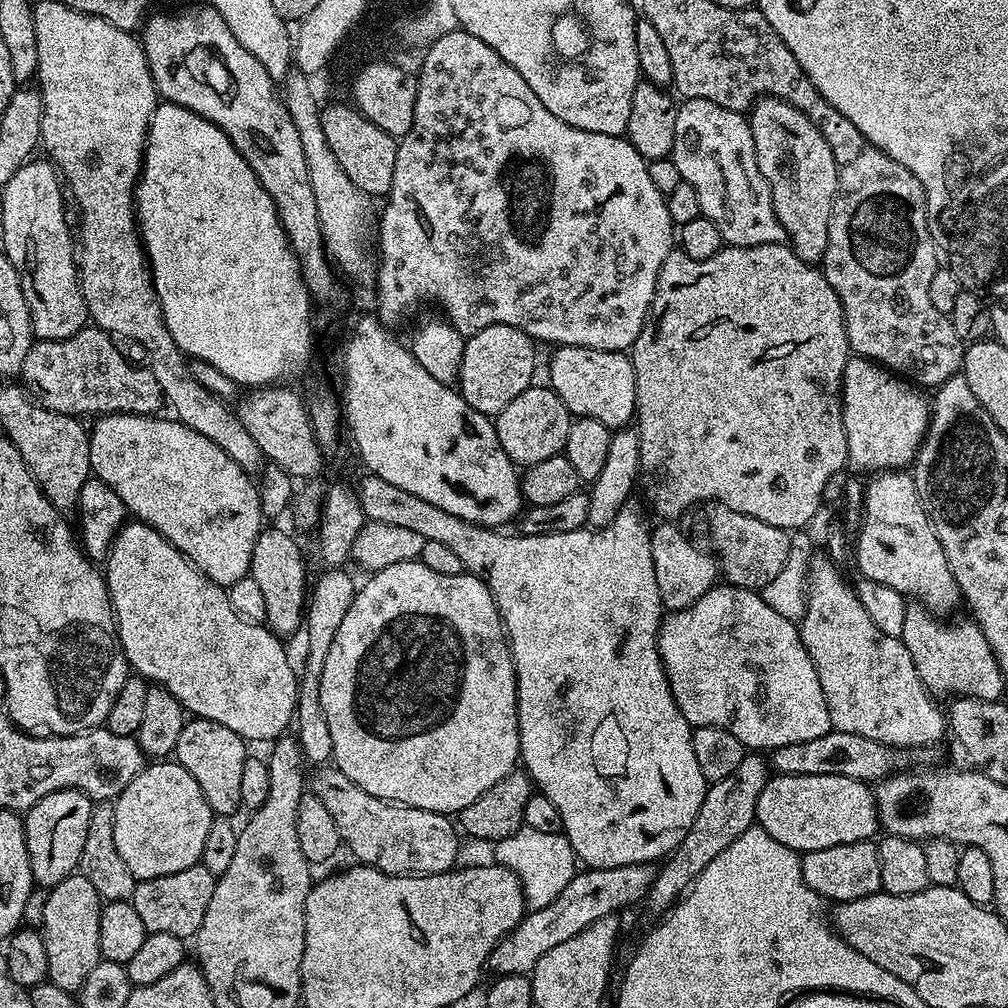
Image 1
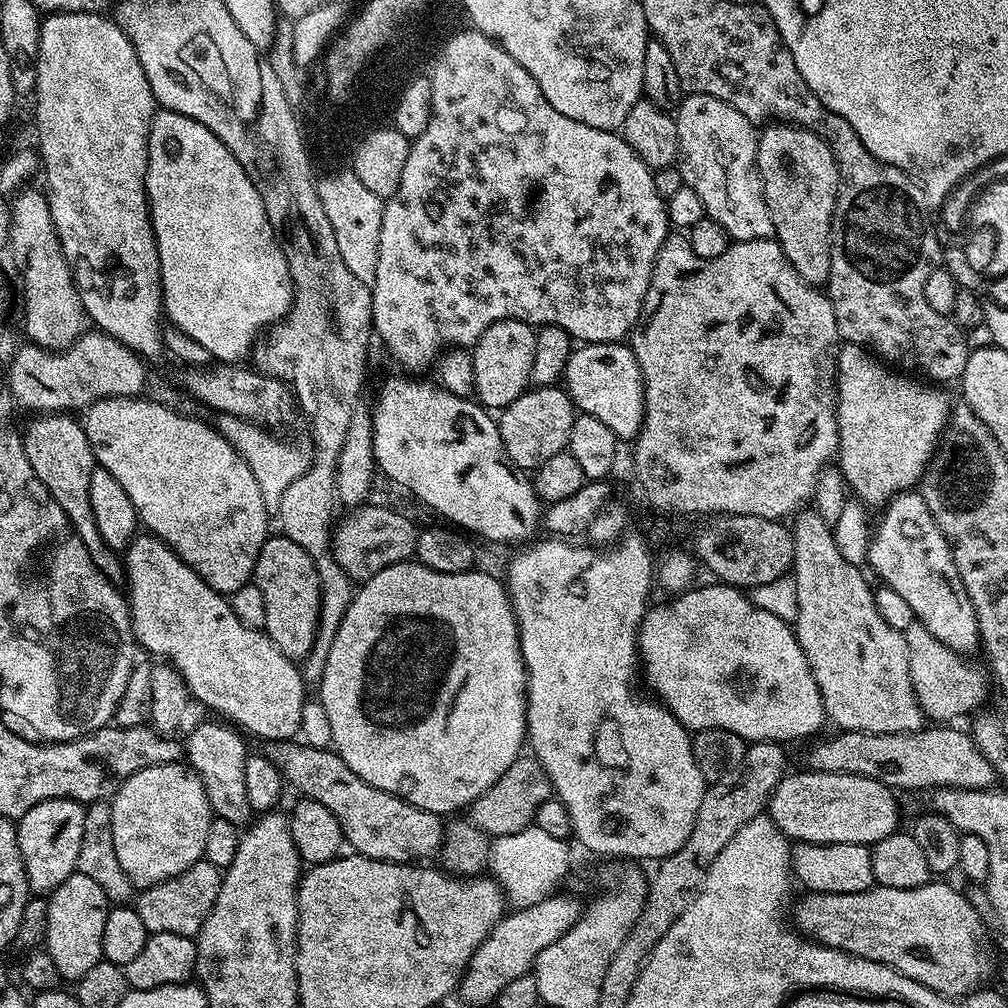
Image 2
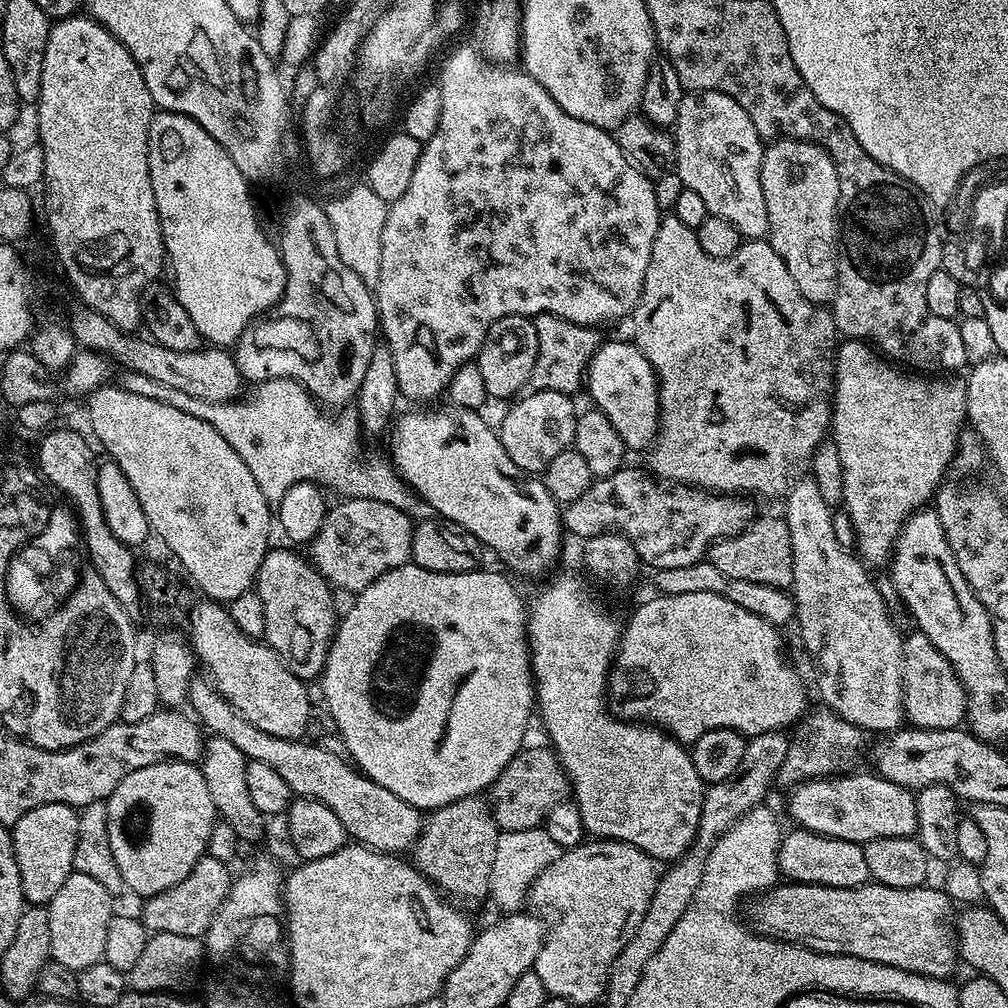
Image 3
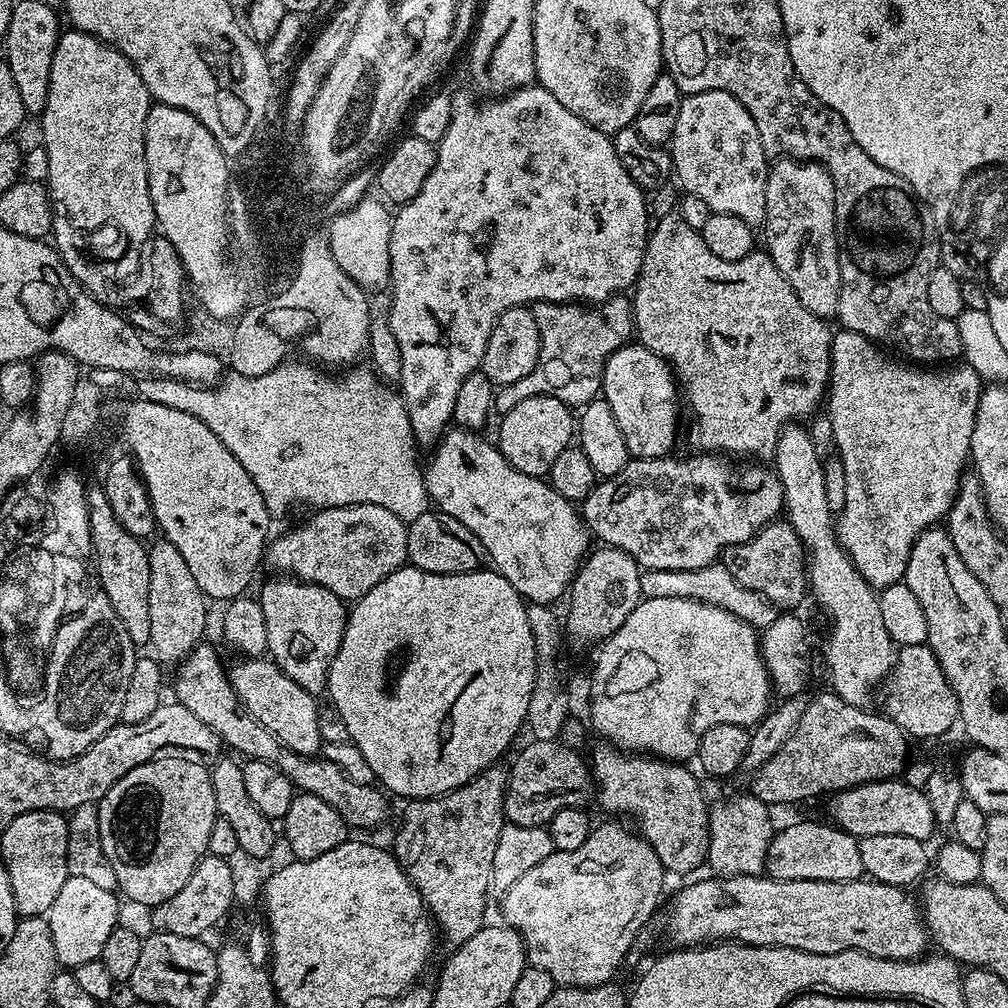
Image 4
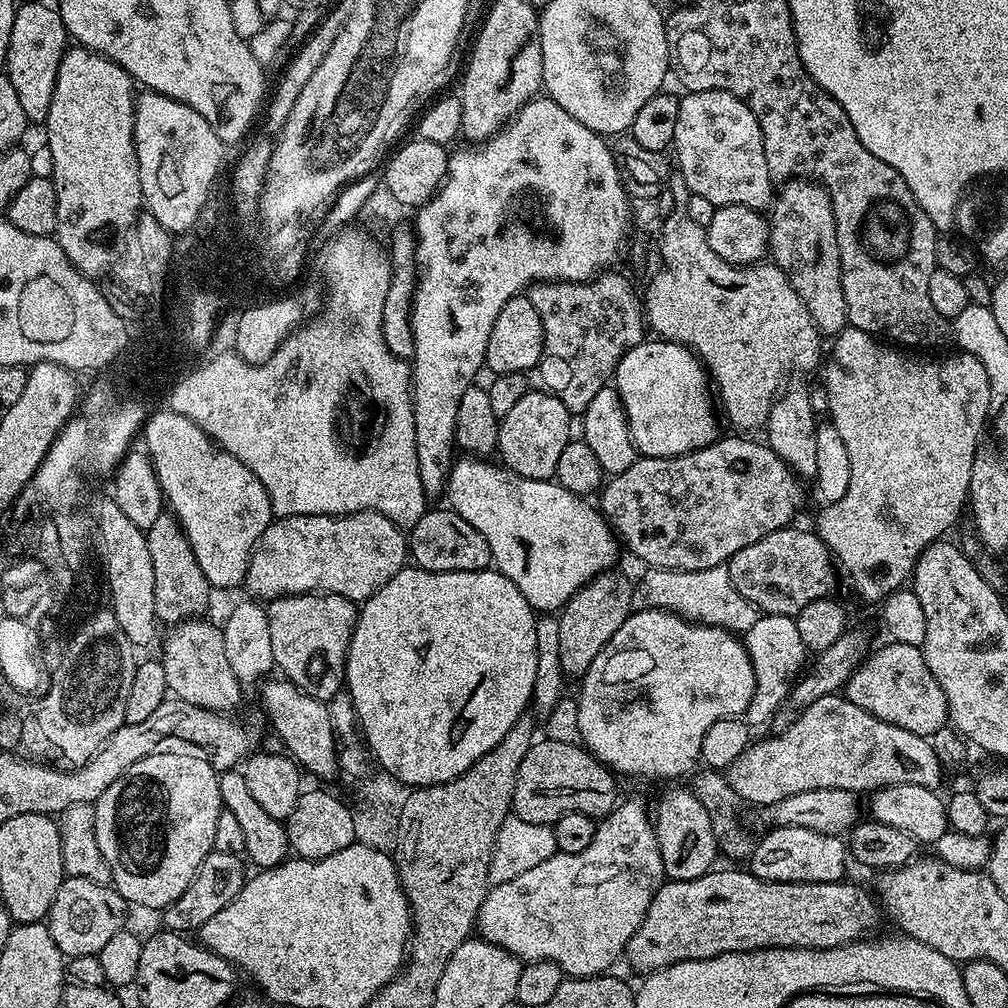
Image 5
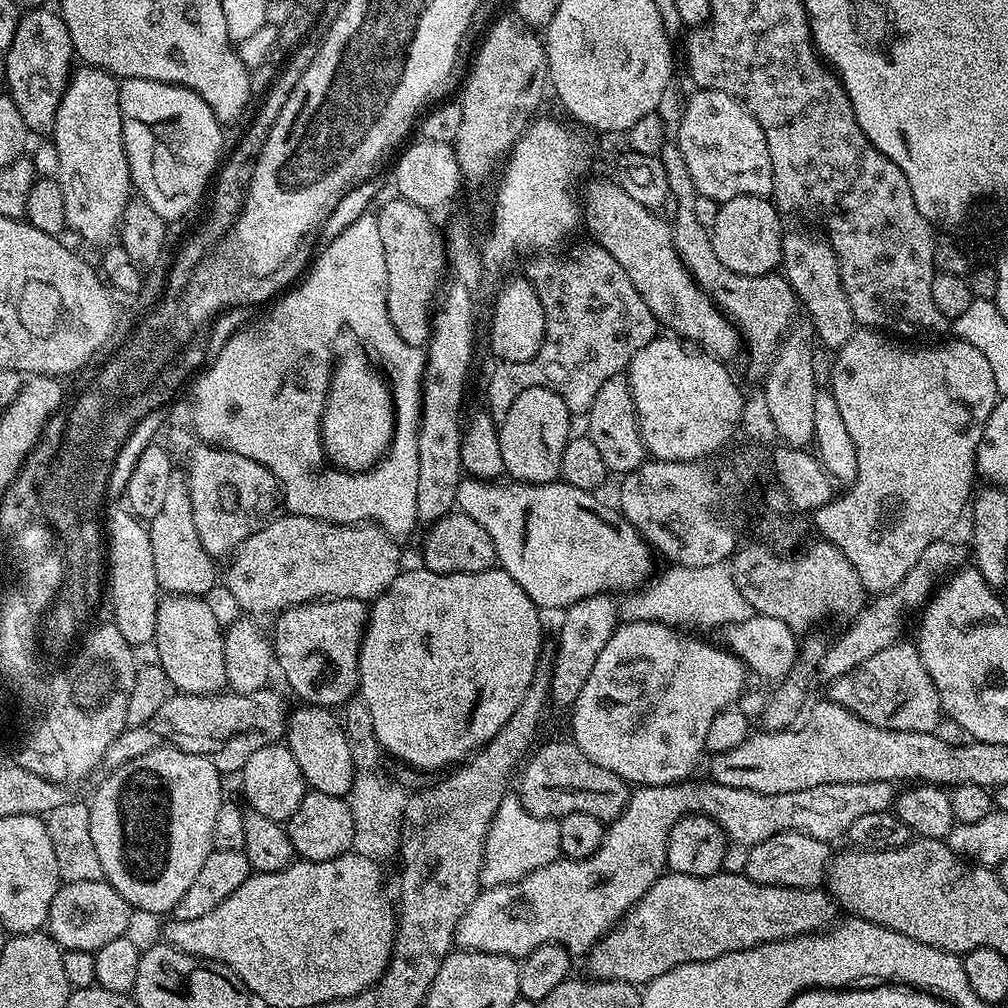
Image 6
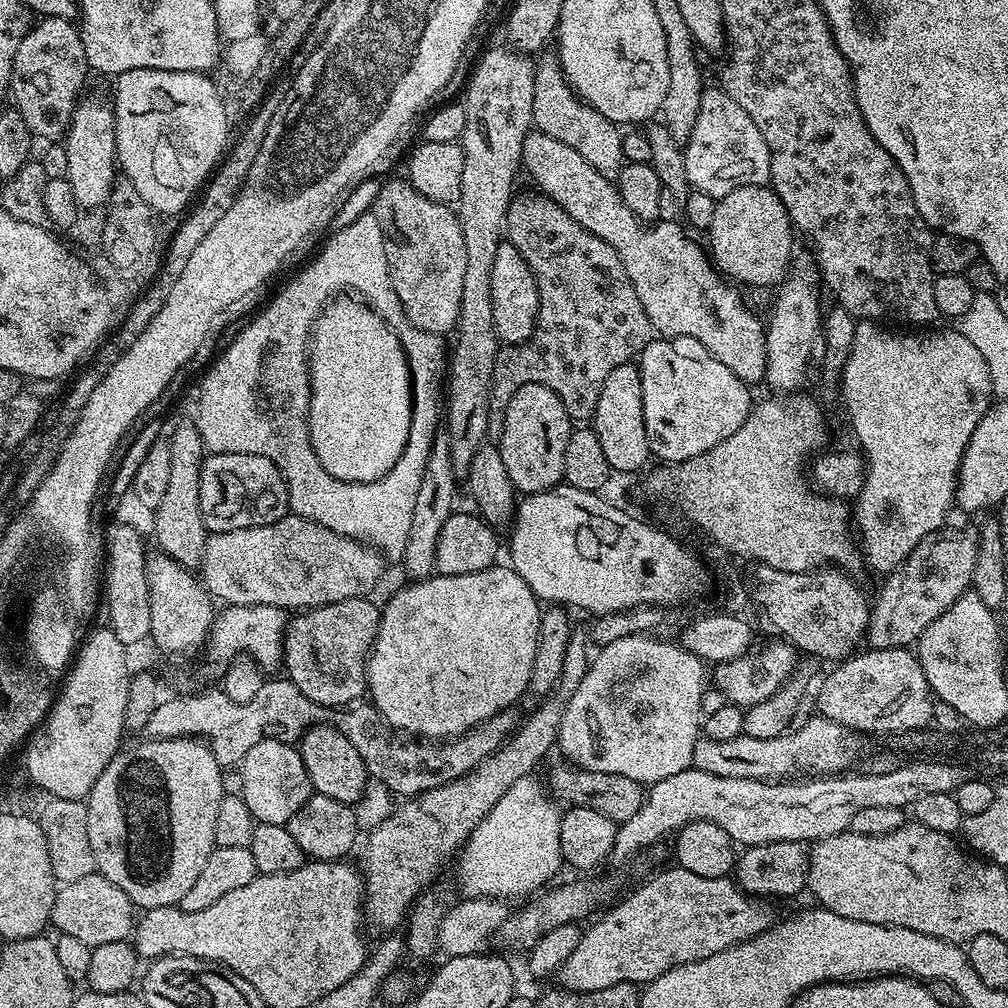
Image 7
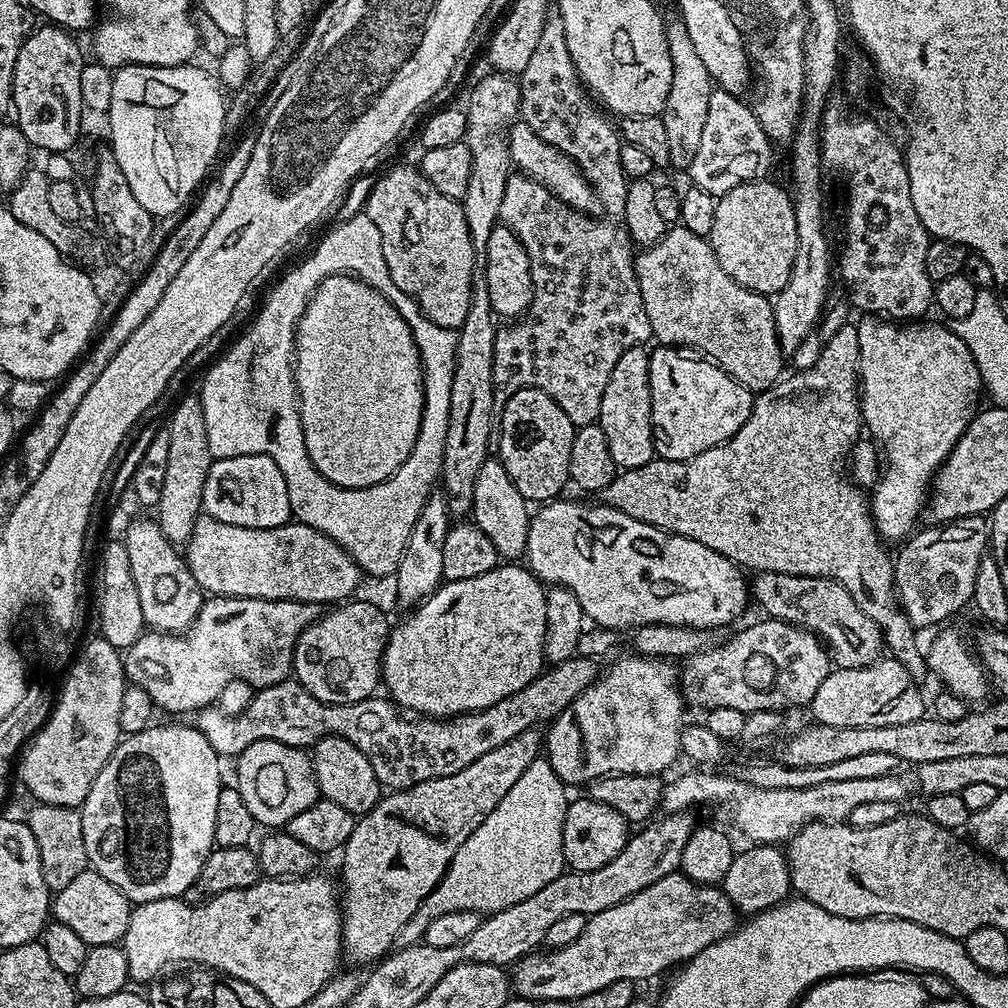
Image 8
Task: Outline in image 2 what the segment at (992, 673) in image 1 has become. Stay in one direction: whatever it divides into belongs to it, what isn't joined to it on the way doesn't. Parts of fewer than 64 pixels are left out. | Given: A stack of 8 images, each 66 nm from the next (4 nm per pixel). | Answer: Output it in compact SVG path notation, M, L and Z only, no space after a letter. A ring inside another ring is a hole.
M918 622L909 626L903 633L910 662L910 682L914 686L914 694L925 717L932 722L956 722L959 716L964 716L967 712L975 713L988 692L988 684L990 688L985 669L971 664L968 661L971 659L938 642L938 638L934 638L934 634L930 634L930 630L926 630L926 626Z

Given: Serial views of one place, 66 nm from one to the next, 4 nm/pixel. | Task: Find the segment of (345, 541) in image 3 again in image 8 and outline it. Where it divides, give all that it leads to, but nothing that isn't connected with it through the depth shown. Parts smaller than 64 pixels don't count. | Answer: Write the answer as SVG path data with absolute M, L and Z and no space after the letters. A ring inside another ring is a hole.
M201 514L186 545L186 559L198 586L212 596L297 600L303 604L335 606L347 601L362 579L360 567L341 544L335 544L326 534L299 522L289 522L277 528L247 528L230 526Z

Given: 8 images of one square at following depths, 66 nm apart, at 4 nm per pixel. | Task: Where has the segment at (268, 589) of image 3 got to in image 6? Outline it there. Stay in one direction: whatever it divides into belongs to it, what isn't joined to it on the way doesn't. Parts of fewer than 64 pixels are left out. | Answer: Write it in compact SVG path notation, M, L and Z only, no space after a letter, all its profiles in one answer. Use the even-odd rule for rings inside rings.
M338 598L311 600L308 604L288 608L275 617L276 629L271 629L270 632L275 667L278 672L280 668L285 682L304 699L301 701L305 705L335 709L357 695L360 686L360 644L364 641L364 632L368 628L369 611L369 605L365 601Z

